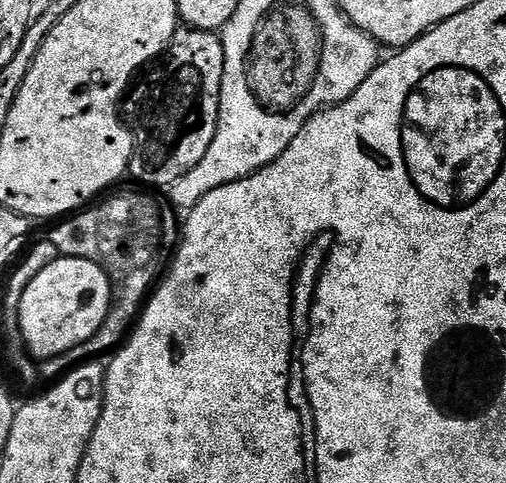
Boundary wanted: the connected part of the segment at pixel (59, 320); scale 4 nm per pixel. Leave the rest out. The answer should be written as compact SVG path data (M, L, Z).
M65 257L52 260L48 269L33 277L20 300L18 335L27 352L35 360L45 361L84 345L110 312L110 292L110 279L100 265Z

